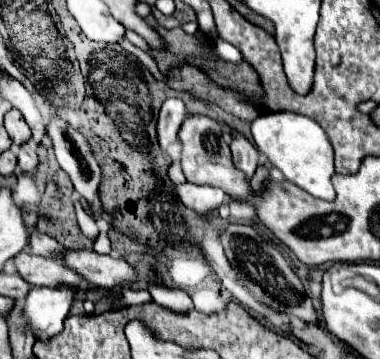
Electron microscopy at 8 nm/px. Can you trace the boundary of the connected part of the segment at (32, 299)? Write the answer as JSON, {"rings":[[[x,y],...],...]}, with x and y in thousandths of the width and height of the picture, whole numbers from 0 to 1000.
{"rings":[[[84,802],[63,841],[63,880],[74,886],[95,942],[132,942],[163,919],[163,897],[184,869],[195,802]]]}

